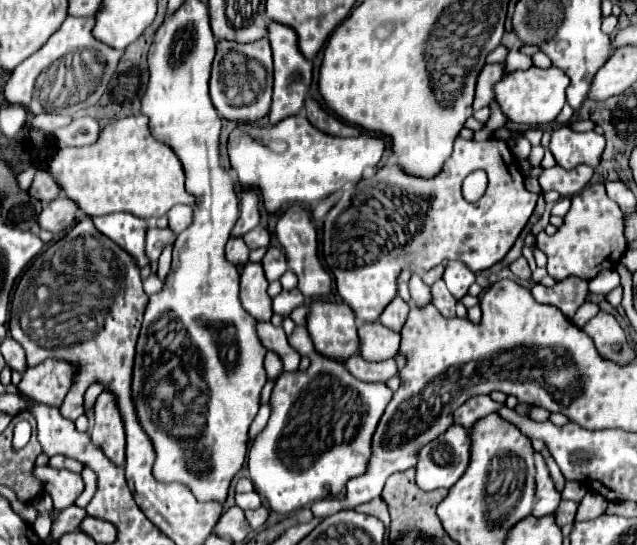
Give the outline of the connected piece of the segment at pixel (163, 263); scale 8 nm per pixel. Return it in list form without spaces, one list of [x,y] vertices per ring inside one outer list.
[[[164,248],[162,256],[160,256],[160,260],[158,260],[158,272],[156,272],[156,276],[158,276],[160,280],[164,280],[166,274],[168,274],[168,270],[170,270],[170,256],[172,256],[172,248]]]

